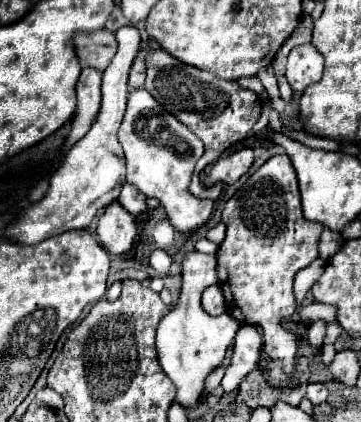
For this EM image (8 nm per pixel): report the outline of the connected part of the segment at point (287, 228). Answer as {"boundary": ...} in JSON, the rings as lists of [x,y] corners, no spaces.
{"boundary":[[[286,153],[274,155],[254,175],[250,175],[248,181],[226,201],[222,211],[222,221],[226,223],[228,231],[216,257],[218,257],[218,279],[226,297],[226,311],[242,325],[244,323],[262,325],[264,351],[266,349],[272,351],[268,353],[270,359],[292,361],[296,355],[296,339],[286,329],[282,329],[280,321],[284,317],[290,317],[298,307],[292,289],[294,275],[300,269],[308,267],[318,257],[318,239],[324,225],[304,219],[298,195],[298,179],[294,175],[294,165],[290,163],[290,157]]]}

